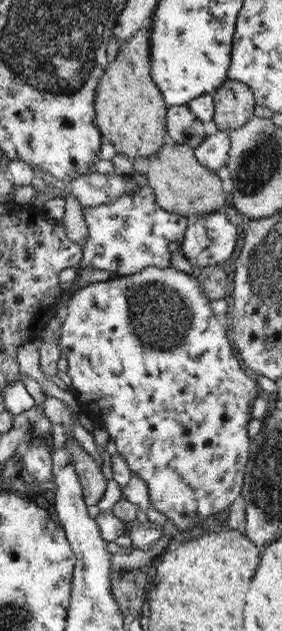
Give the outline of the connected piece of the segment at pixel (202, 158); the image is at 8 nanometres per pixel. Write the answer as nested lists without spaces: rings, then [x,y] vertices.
[[[210,129],[209,134],[199,144],[199,147],[194,149],[195,157],[207,169],[217,172],[221,167],[227,166],[228,153],[230,150],[230,137],[228,132],[222,129]]]

